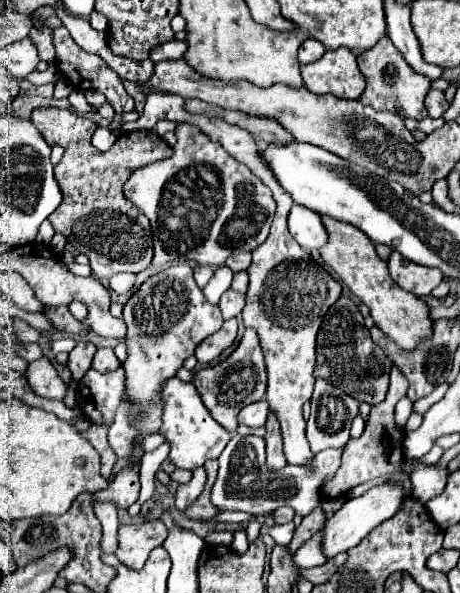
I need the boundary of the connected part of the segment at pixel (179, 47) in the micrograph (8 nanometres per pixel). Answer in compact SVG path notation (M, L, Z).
M170 40L166 44L160 44L152 50L150 60L152 62L162 62L162 60L176 60L176 58L184 58L188 50L188 42L184 40Z

